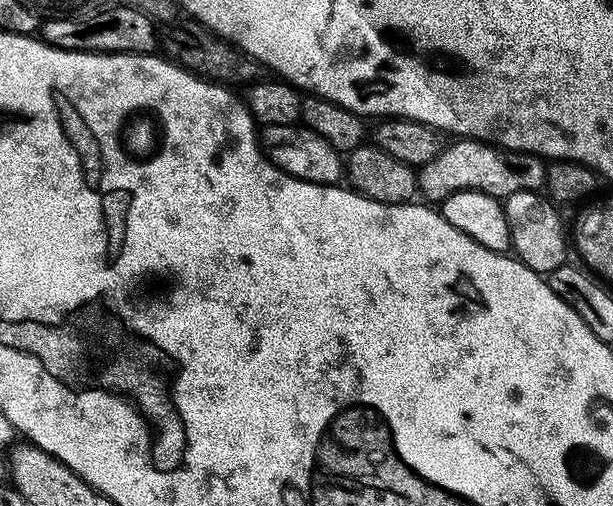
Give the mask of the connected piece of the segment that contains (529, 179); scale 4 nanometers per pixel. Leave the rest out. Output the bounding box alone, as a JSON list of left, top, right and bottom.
[418,137,548,201]

